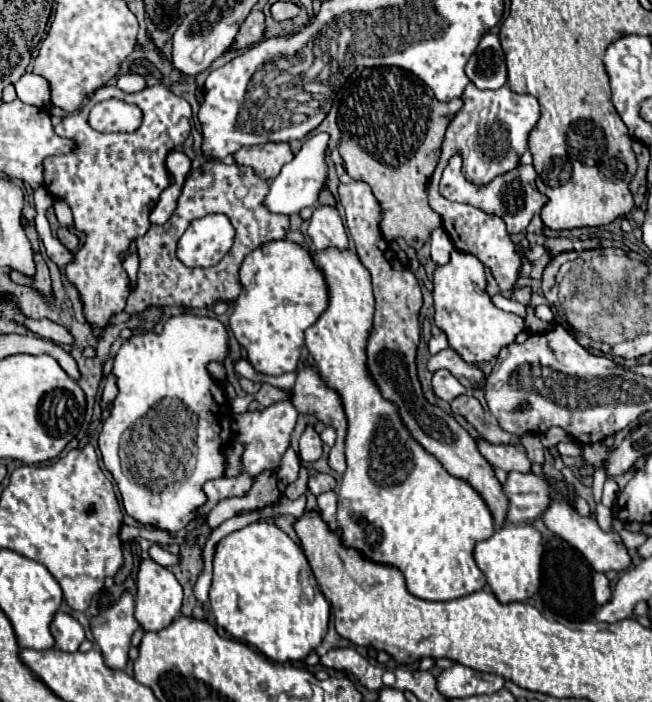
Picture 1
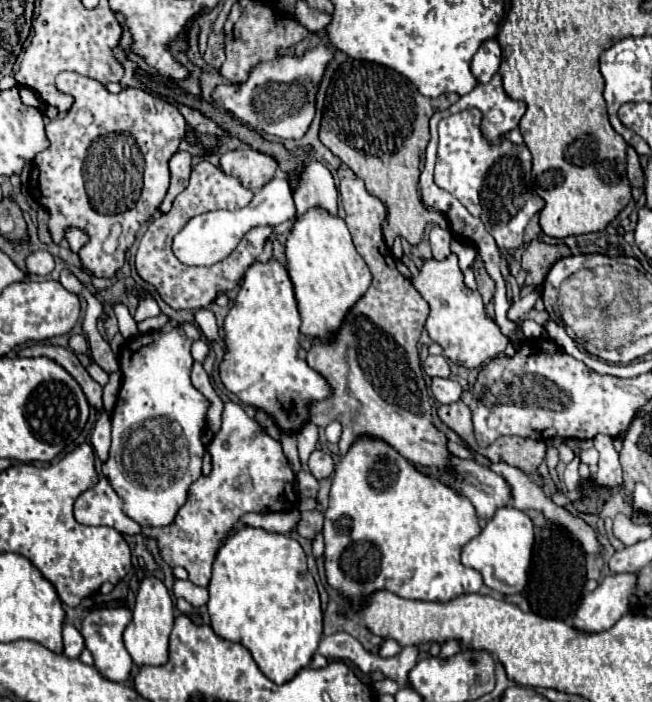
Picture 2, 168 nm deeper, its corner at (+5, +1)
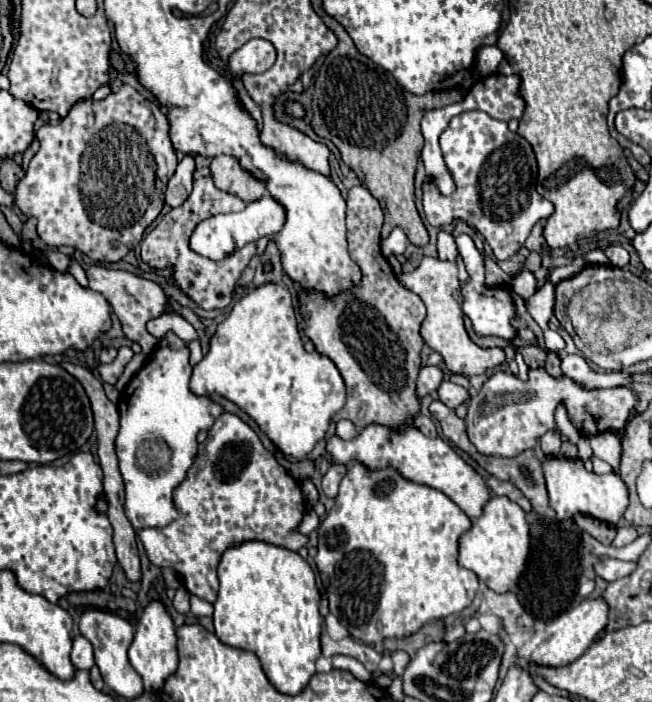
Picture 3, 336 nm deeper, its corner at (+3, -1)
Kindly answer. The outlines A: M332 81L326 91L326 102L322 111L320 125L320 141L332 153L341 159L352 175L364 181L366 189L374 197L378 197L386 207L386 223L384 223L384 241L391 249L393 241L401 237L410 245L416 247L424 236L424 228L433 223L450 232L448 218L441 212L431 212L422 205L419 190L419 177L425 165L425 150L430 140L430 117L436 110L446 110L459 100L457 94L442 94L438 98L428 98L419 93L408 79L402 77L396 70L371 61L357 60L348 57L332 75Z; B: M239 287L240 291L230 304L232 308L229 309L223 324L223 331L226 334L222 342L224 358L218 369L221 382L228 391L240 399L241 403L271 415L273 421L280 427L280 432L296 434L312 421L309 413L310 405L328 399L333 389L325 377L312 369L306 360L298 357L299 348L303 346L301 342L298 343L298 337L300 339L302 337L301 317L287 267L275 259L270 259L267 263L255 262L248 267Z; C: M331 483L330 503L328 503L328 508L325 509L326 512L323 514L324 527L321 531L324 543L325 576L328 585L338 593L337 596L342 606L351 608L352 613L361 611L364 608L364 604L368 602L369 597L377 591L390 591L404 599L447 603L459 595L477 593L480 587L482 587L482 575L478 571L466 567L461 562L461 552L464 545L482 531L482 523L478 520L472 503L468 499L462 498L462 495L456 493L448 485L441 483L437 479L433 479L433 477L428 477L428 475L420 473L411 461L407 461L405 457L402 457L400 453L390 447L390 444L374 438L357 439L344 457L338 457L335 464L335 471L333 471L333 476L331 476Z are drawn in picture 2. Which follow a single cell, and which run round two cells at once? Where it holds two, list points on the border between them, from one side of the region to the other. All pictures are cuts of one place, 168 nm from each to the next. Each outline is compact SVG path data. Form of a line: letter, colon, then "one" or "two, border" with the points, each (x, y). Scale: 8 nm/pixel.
A: one
B: one
C: one

